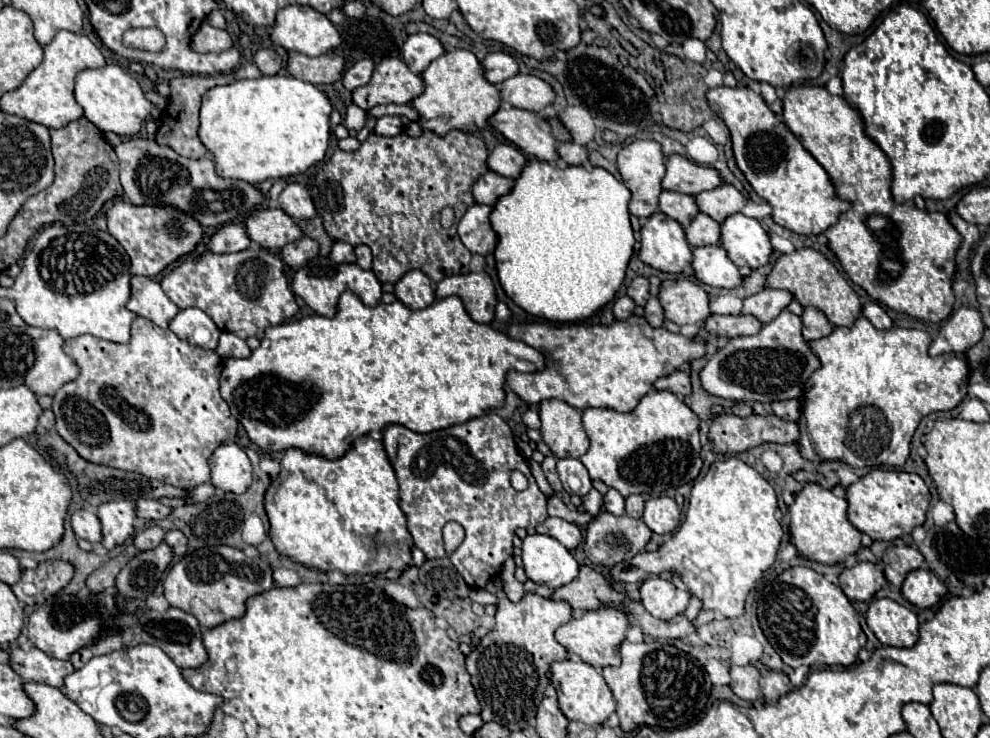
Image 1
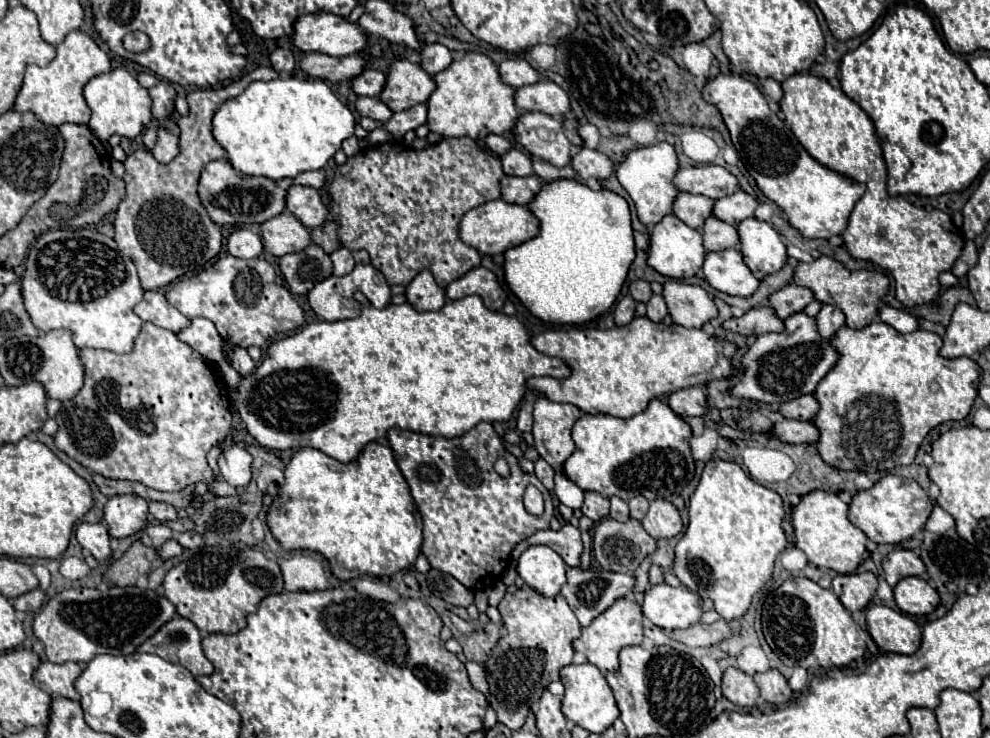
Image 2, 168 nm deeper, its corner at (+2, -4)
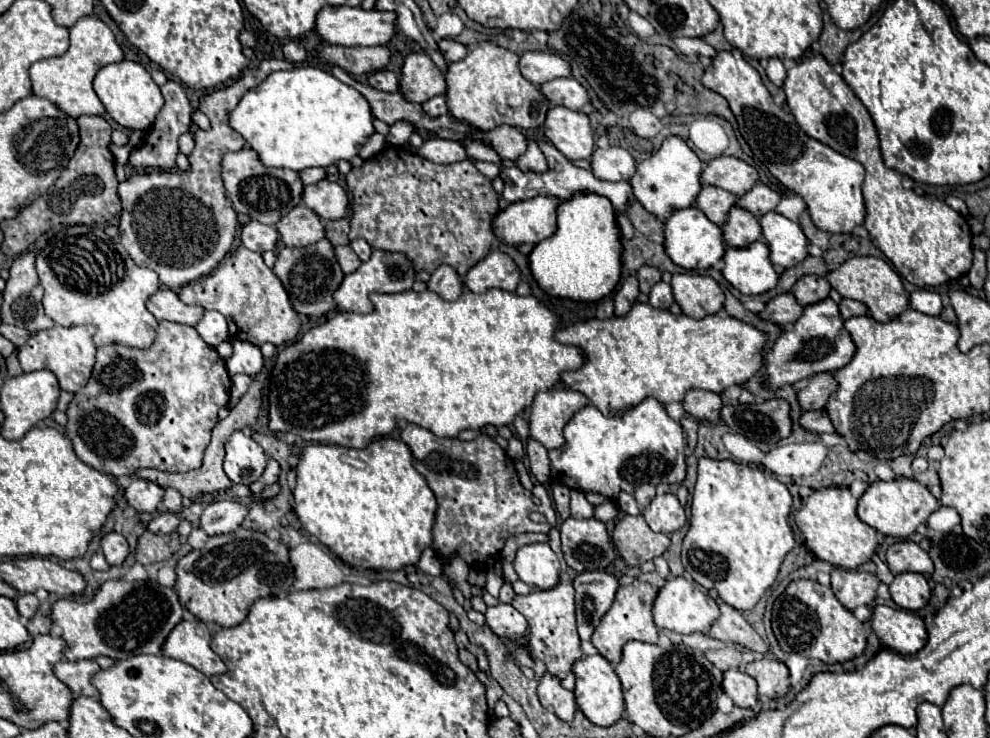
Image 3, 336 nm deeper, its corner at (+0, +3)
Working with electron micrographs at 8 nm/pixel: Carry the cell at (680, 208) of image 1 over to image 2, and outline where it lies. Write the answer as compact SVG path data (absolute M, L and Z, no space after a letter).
M683 192L675 200L673 214L677 218L681 218L687 226L699 230L699 228L703 228L705 220L713 214L713 204L715 204L713 198L707 198L707 196L701 196L701 194Z

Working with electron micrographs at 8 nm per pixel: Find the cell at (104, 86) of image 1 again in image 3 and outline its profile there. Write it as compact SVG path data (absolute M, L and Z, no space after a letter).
M119 61L113 65L105 65L99 69L93 81L93 89L101 103L105 105L107 113L127 129L147 129L153 125L157 113L163 107L163 97L159 87L153 83L151 75L135 61Z

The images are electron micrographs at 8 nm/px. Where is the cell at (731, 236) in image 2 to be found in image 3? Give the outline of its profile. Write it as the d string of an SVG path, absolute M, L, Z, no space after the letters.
M733 207L729 211L729 219L721 225L725 245L731 247L745 247L761 237L761 225L759 221L745 209Z

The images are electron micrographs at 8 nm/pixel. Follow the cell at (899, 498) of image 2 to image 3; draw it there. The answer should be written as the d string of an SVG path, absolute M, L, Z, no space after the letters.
M897 477L893 481L875 481L867 487L867 491L861 495L859 505L857 505L857 517L873 527L875 531L883 535L893 535L893 537L909 537L915 533L919 525L923 525L933 511L937 511L939 501L929 493L927 487L923 487L915 479L907 477Z

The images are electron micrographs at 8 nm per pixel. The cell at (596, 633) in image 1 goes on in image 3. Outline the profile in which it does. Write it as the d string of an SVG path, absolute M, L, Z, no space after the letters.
M635 579L631 585L619 587L611 609L601 617L601 623L593 631L593 639L591 639L593 647L609 663L617 665L621 661L621 647L631 639L645 641L645 643L657 643L657 627L655 627L653 617L651 617L651 605L653 605L655 595L657 595L657 589L651 587L649 583L645 583L643 579Z

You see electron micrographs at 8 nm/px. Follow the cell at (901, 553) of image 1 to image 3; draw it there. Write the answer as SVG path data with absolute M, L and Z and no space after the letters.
M899 541L887 549L887 565L893 575L915 571L923 575L933 573L933 561L929 555L913 541Z

